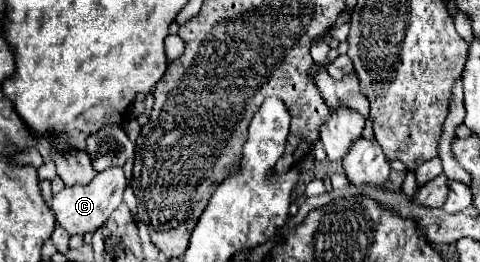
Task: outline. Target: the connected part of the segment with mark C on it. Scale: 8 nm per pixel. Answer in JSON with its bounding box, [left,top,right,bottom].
[50,166,128,236]

